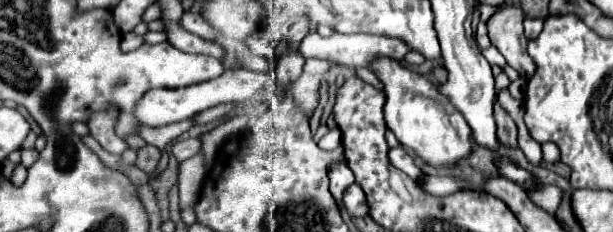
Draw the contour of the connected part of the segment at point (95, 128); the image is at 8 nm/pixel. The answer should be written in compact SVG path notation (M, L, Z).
M98 111L90 117L88 127L92 137L102 145L102 149L114 155L122 155L128 149L128 145L114 133L114 123L116 123L114 111Z

